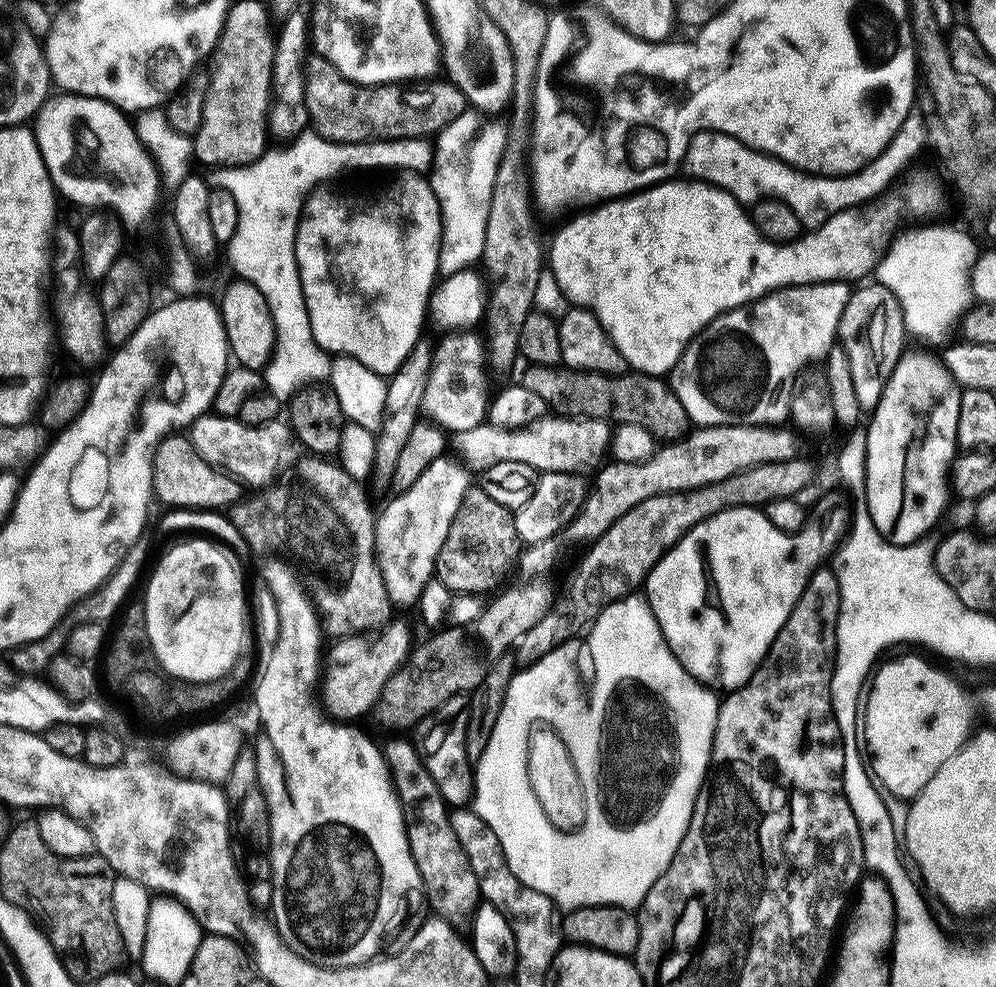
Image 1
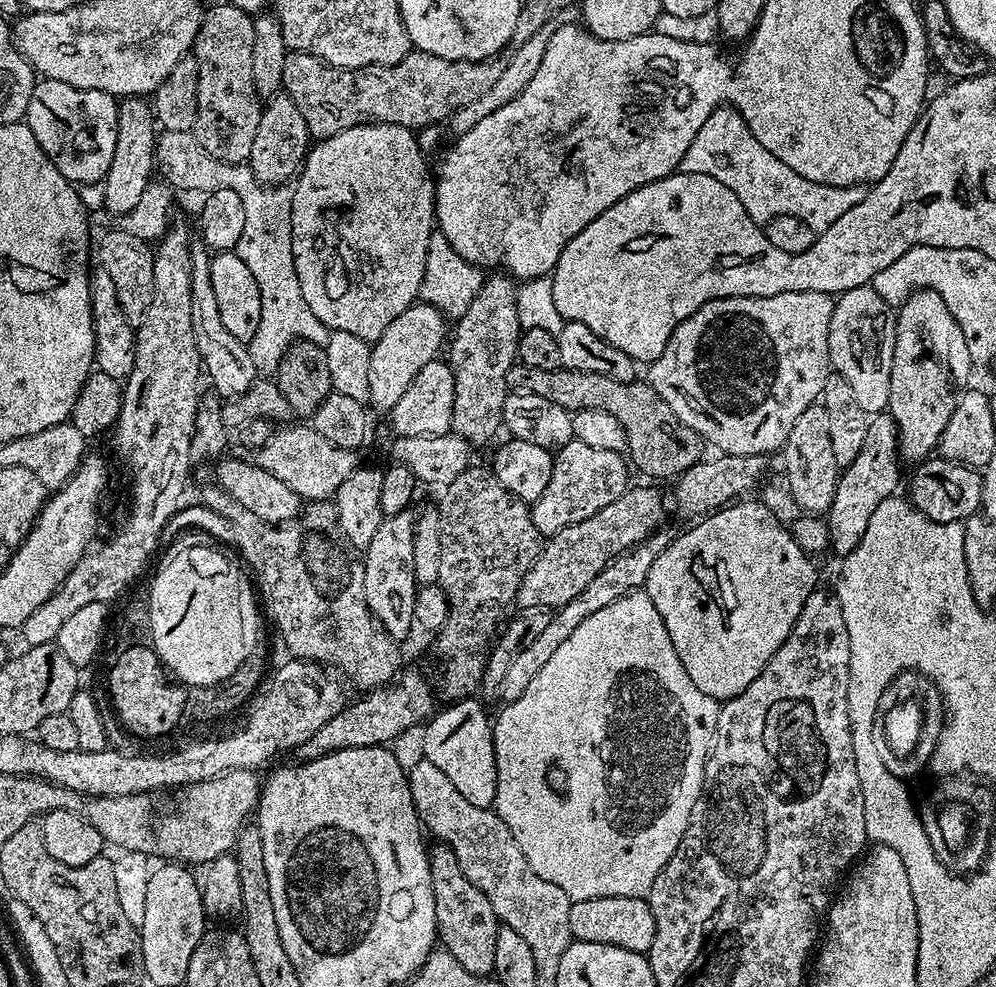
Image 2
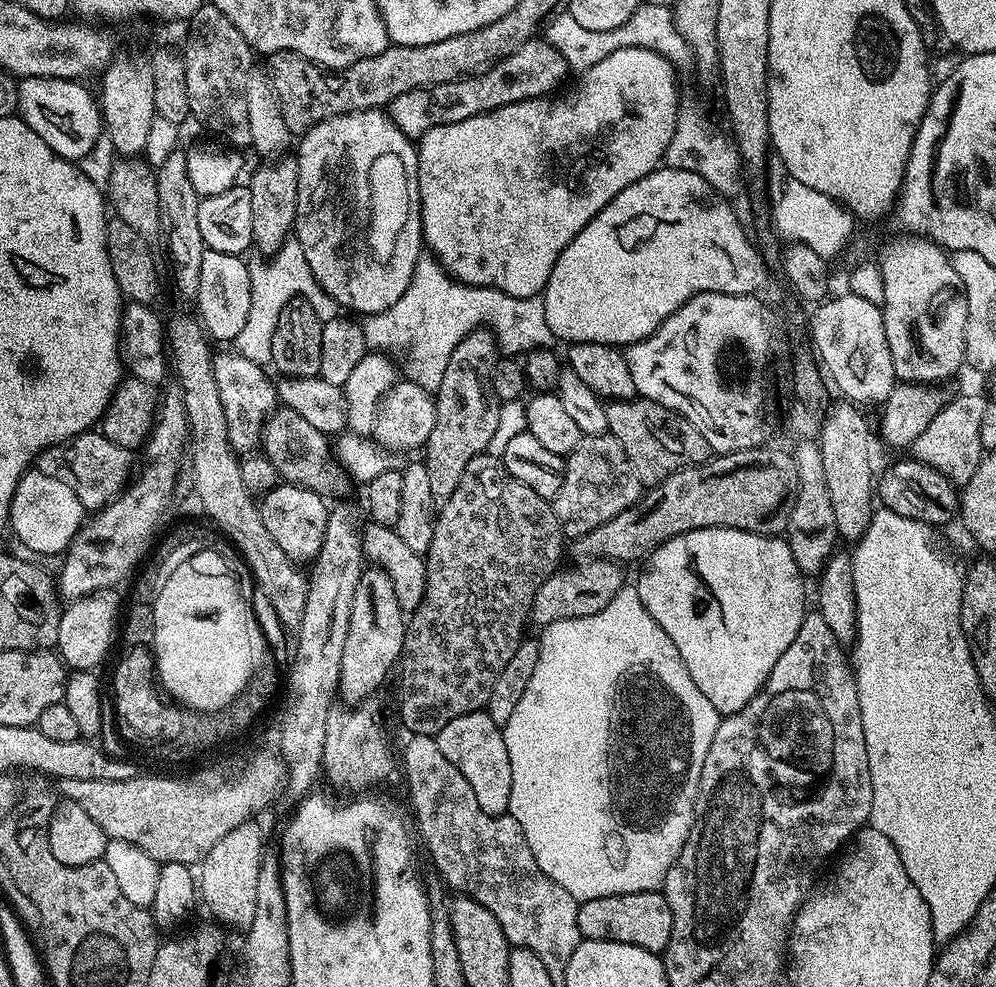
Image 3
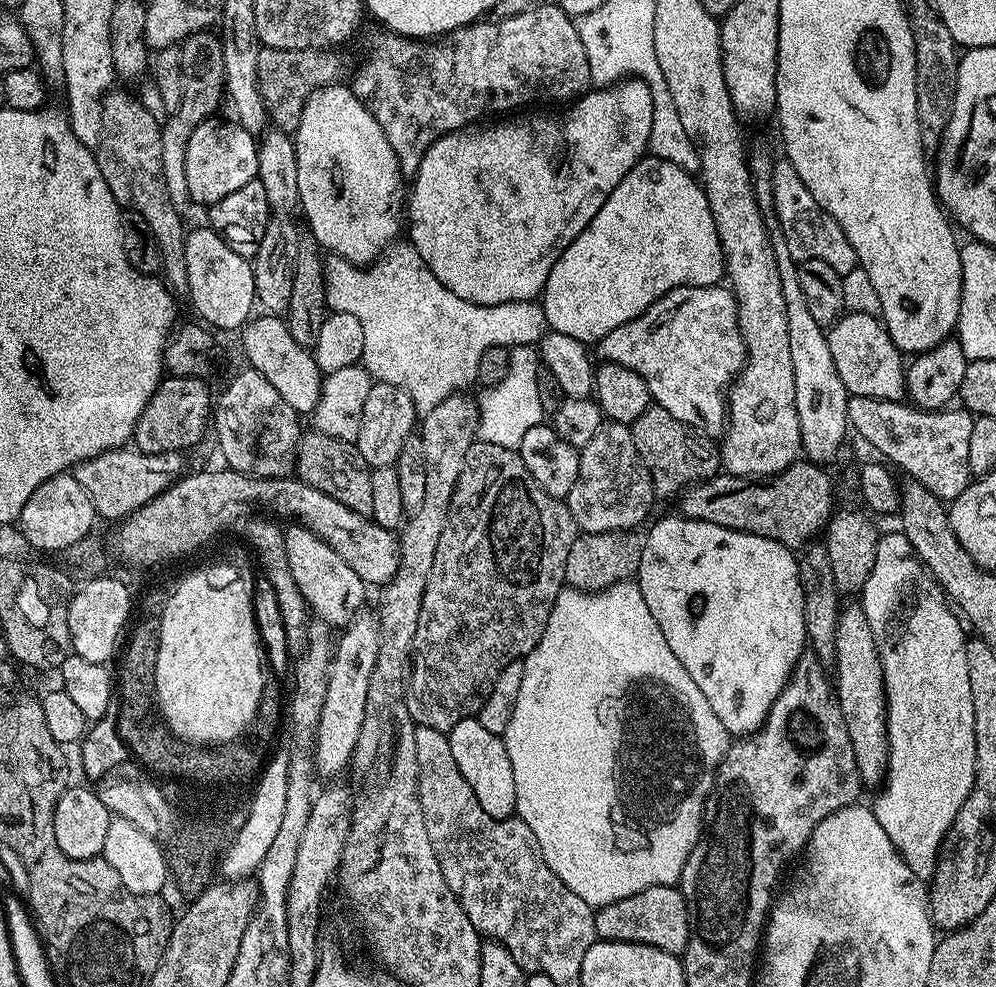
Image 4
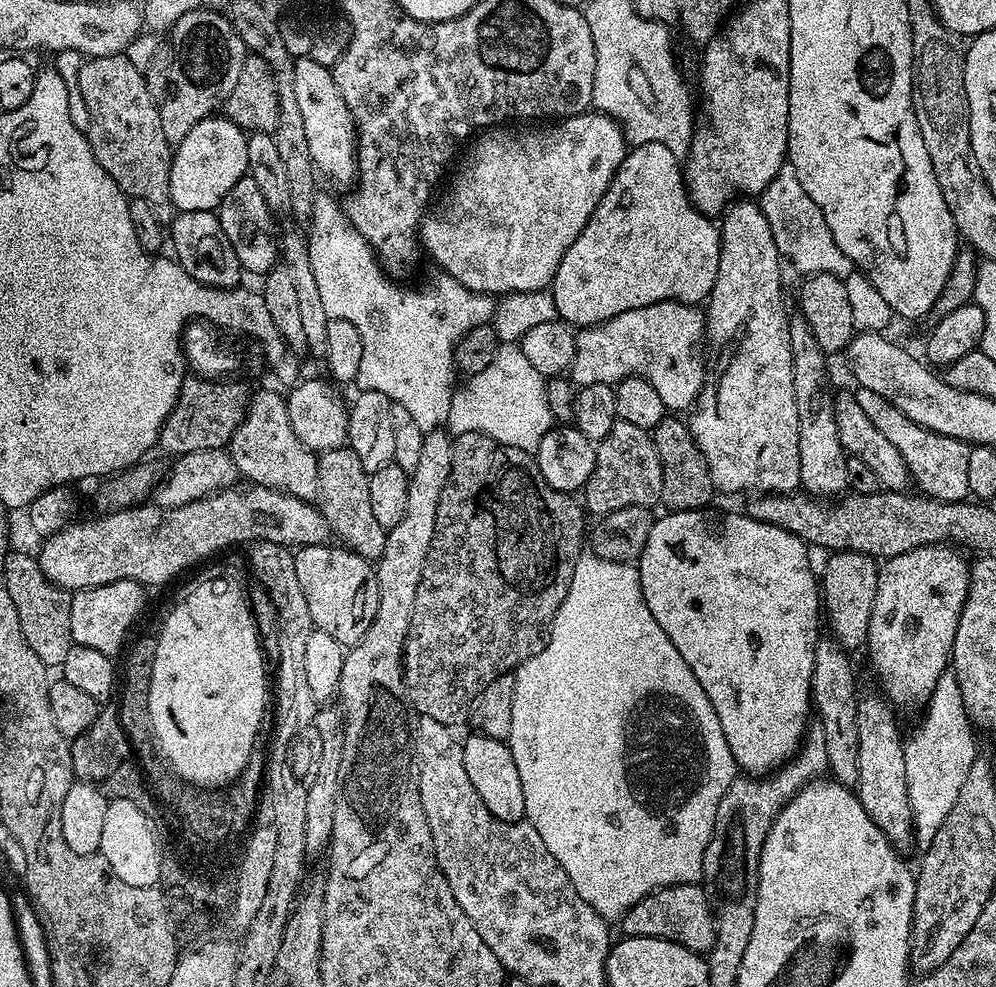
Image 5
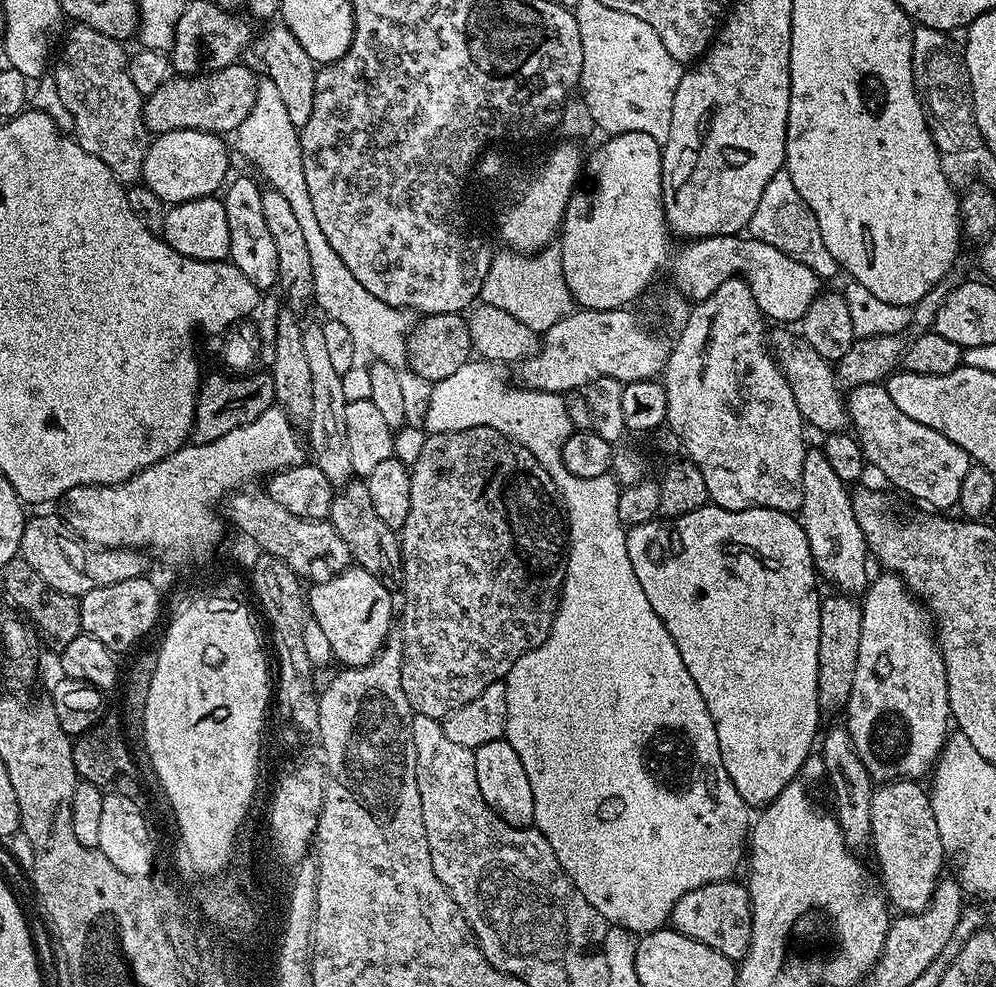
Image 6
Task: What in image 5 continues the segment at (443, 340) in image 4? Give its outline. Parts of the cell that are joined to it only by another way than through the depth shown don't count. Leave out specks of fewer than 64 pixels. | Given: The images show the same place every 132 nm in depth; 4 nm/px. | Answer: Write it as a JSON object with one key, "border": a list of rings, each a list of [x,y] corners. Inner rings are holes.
{"border":[[[317,191],[312,220],[306,225],[306,239],[314,283],[318,286],[329,320],[345,320],[358,326],[362,334],[362,363],[358,365],[355,387],[362,392],[386,394],[393,404],[401,404],[409,411],[416,425],[425,434],[437,431],[448,419],[452,393],[458,387],[456,347],[470,330],[489,323],[496,315],[497,301],[483,292],[471,292],[456,280],[441,275],[440,280],[425,288],[403,288],[380,267],[376,253],[354,230],[347,215],[324,193]]]}

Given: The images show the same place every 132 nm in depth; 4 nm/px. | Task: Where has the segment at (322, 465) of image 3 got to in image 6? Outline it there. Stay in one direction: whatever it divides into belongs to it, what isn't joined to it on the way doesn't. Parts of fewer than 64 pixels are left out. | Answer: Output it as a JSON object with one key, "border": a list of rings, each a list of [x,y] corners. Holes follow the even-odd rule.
{"border":[[[353,479],[333,495],[328,520],[346,542],[353,561],[359,567],[374,574],[374,578],[381,580],[390,590],[401,587],[404,578],[404,563],[400,557],[400,538],[397,529],[386,526],[386,522],[378,518],[370,498],[370,490],[363,479]]]}

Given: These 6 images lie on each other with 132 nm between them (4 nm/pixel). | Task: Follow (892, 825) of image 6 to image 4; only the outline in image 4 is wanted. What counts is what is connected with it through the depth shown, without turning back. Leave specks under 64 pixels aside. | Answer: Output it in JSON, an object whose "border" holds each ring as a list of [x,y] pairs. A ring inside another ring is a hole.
{"border":[[[845,603],[841,607],[834,665],[836,700],[850,733],[850,744],[854,746],[861,785],[871,790],[879,789],[888,775],[888,699],[884,689],[884,658],[881,645],[876,645],[876,636],[877,629],[870,626],[870,618],[866,618],[861,604]]]}

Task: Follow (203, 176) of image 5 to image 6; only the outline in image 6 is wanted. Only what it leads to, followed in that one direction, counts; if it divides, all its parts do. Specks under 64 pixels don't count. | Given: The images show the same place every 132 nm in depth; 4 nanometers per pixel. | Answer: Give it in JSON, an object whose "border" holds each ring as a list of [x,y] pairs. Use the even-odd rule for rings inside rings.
{"border":[[[202,130],[159,133],[149,143],[146,162],[142,162],[143,184],[154,190],[154,194],[158,194],[158,198],[168,206],[203,196],[216,196],[229,179],[228,148],[224,140],[223,135]]]}

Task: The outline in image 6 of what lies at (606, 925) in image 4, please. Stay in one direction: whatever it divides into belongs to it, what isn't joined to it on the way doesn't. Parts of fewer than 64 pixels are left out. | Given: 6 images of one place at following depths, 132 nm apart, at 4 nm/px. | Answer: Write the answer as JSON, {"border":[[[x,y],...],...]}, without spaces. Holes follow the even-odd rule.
{"border":[[[732,878],[719,880],[682,894],[672,911],[670,926],[678,934],[694,938],[694,942],[702,942],[702,946],[710,946],[710,950],[718,950],[718,954],[726,954],[726,958],[739,962],[748,955],[748,939],[752,936],[752,903],[747,887],[734,881]]]}

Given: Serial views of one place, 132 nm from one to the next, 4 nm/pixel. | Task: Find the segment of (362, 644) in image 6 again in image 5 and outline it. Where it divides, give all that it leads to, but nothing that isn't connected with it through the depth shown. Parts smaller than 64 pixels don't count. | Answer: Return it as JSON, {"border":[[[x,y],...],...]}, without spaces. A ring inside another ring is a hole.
{"border":[[[327,543],[300,548],[295,553],[294,571],[298,573],[302,594],[306,594],[313,625],[339,644],[351,646],[370,630],[370,622],[378,614],[378,578],[369,561],[343,546],[332,547]]]}

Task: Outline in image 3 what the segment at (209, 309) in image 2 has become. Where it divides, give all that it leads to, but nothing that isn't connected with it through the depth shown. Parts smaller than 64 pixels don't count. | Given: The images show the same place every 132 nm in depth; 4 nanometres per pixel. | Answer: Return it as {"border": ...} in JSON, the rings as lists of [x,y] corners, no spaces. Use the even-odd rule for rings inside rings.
{"border":[[[234,350],[217,351],[213,355],[214,378],[218,382],[218,394],[222,397],[222,410],[226,410],[226,430],[230,434],[230,446],[238,454],[252,454],[261,443],[261,433],[268,413],[278,406],[276,384],[267,376],[261,365],[242,358]]]}

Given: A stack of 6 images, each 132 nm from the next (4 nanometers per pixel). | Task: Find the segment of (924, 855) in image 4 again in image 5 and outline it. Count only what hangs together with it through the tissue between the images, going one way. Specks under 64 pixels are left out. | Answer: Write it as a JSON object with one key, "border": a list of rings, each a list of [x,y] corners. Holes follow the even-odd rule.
{"border":[[[945,674],[938,678],[938,686],[928,700],[926,711],[924,721],[913,730],[912,737],[904,740],[906,794],[912,811],[912,835],[921,849],[934,842],[938,826],[942,826],[942,822],[946,822],[946,814],[954,810],[962,782],[966,782],[966,774],[970,774],[970,766],[978,755],[977,733],[964,709],[962,690],[958,690],[955,676]]]}

